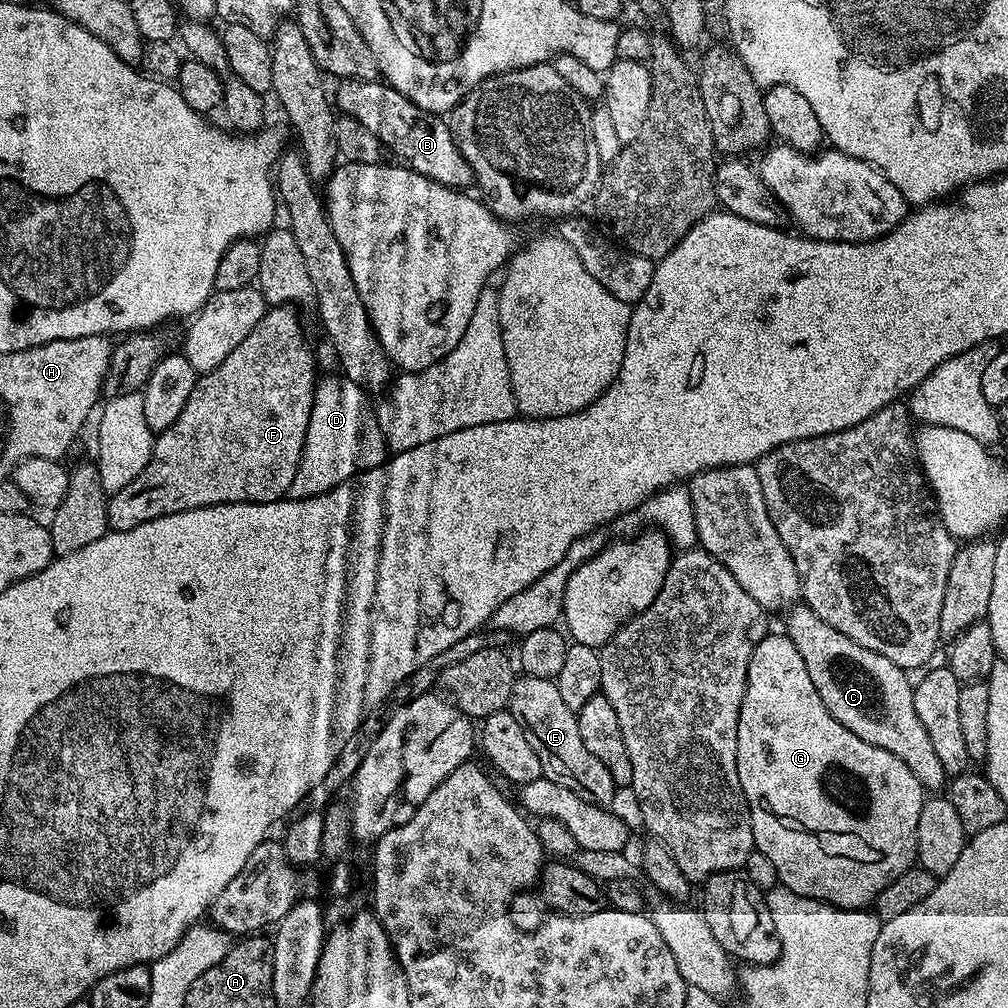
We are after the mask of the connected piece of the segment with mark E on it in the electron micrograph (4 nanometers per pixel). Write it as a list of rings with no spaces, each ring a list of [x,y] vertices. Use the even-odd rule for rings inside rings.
[[[521,675],[512,687],[508,699],[507,711],[518,718],[518,726],[530,741],[534,754],[538,754],[538,762],[542,762],[543,779],[553,780],[578,794],[578,798],[588,800],[601,806],[611,805],[612,795],[618,792],[618,786],[610,778],[610,770],[586,750],[582,742],[582,734],[578,734],[576,712],[566,702],[562,702],[562,694],[558,694],[555,680]]]

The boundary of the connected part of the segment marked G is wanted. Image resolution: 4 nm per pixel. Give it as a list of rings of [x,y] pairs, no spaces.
[[[769,634],[758,642],[752,667],[748,673],[746,694],[742,698],[742,710],[738,714],[738,750],[736,751],[736,773],[738,782],[744,791],[744,797],[750,810],[750,822],[754,834],[755,851],[766,854],[770,858],[774,870],[778,870],[778,881],[783,887],[794,890],[794,894],[802,894],[811,900],[819,900],[822,904],[832,904],[835,908],[864,910],[869,907],[902,874],[907,868],[917,863],[916,831],[918,830],[918,814],[922,814],[922,806],[926,799],[926,789],[918,782],[918,778],[902,762],[902,758],[894,758],[890,750],[882,746],[874,746],[870,742],[862,742],[858,734],[846,730],[830,710],[826,710],[826,702],[818,698],[818,690],[814,690],[814,682],[810,682],[810,673],[806,670],[806,662],[802,662],[802,654],[790,642],[787,634]]]

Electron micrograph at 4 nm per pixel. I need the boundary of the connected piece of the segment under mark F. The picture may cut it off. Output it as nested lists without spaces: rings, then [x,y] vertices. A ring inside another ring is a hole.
[[[269,307],[258,322],[258,326],[254,326],[254,330],[250,330],[250,334],[246,334],[246,338],[242,338],[242,342],[238,342],[234,354],[230,354],[230,358],[226,358],[226,362],[222,362],[222,366],[218,366],[213,372],[203,373],[197,379],[194,390],[190,394],[186,406],[182,406],[182,412],[178,414],[178,418],[168,429],[155,437],[152,446],[152,460],[146,466],[146,470],[142,470],[142,474],[138,474],[138,478],[134,478],[134,482],[130,482],[130,486],[109,495],[108,526],[111,531],[134,530],[134,526],[142,526],[154,518],[169,516],[175,512],[185,512],[191,508],[205,508],[211,504],[265,504],[271,500],[283,500],[288,496],[290,486],[294,482],[294,474],[298,474],[298,466],[310,426],[312,395],[315,394],[318,383],[318,375],[316,376],[315,372],[316,360],[312,357],[307,342],[304,341],[304,328],[300,325],[300,320],[292,308],[295,307]]]

